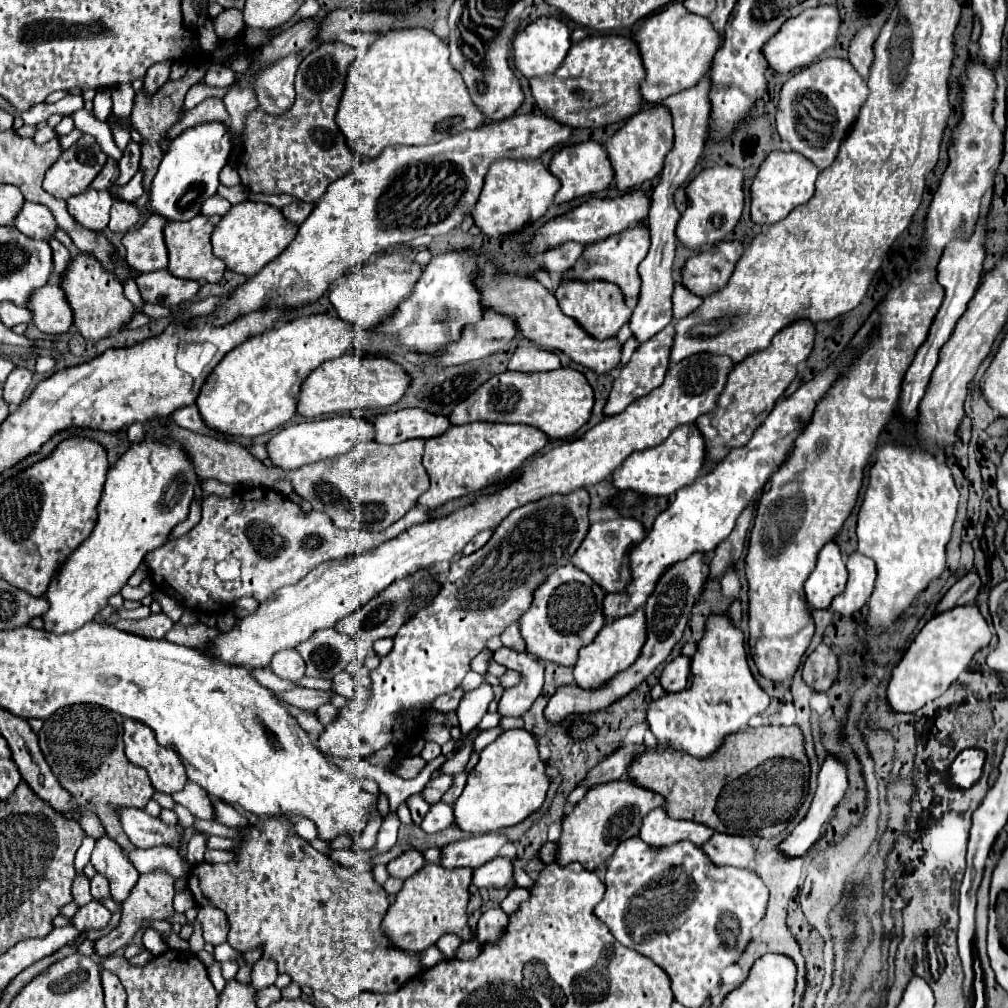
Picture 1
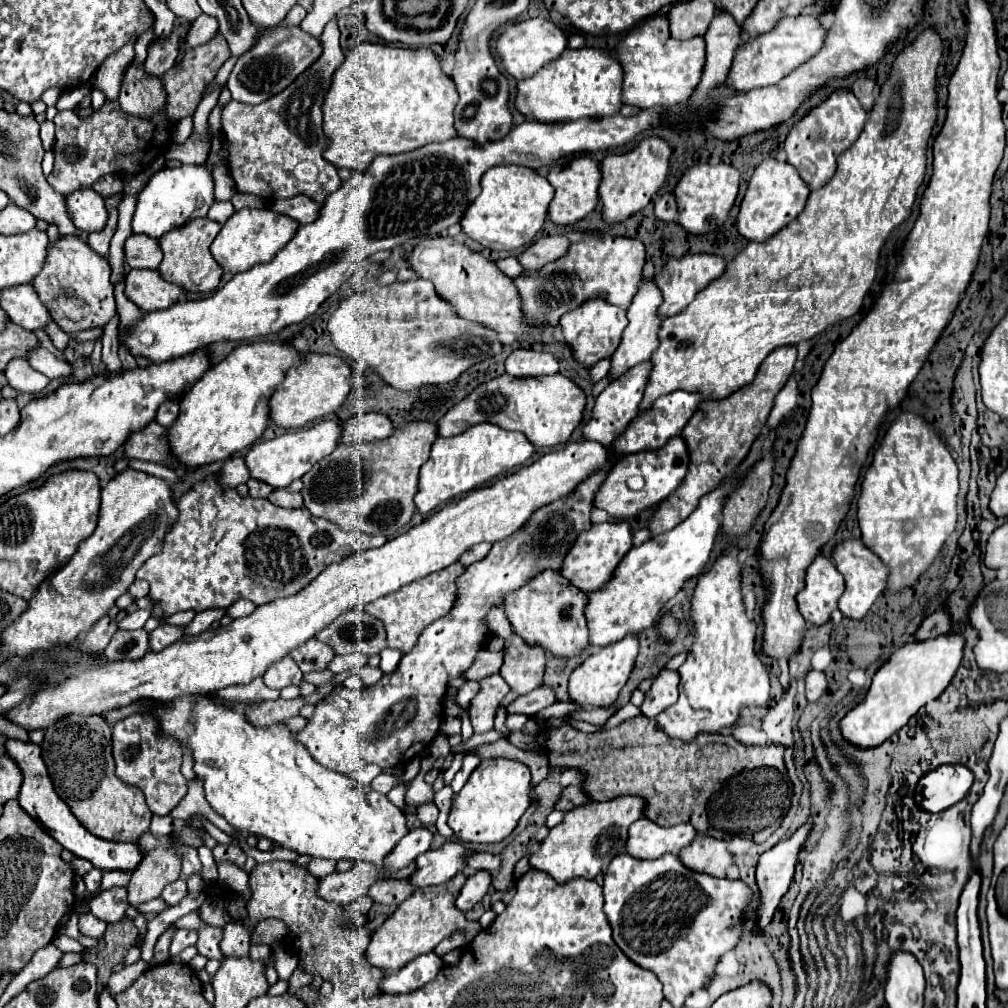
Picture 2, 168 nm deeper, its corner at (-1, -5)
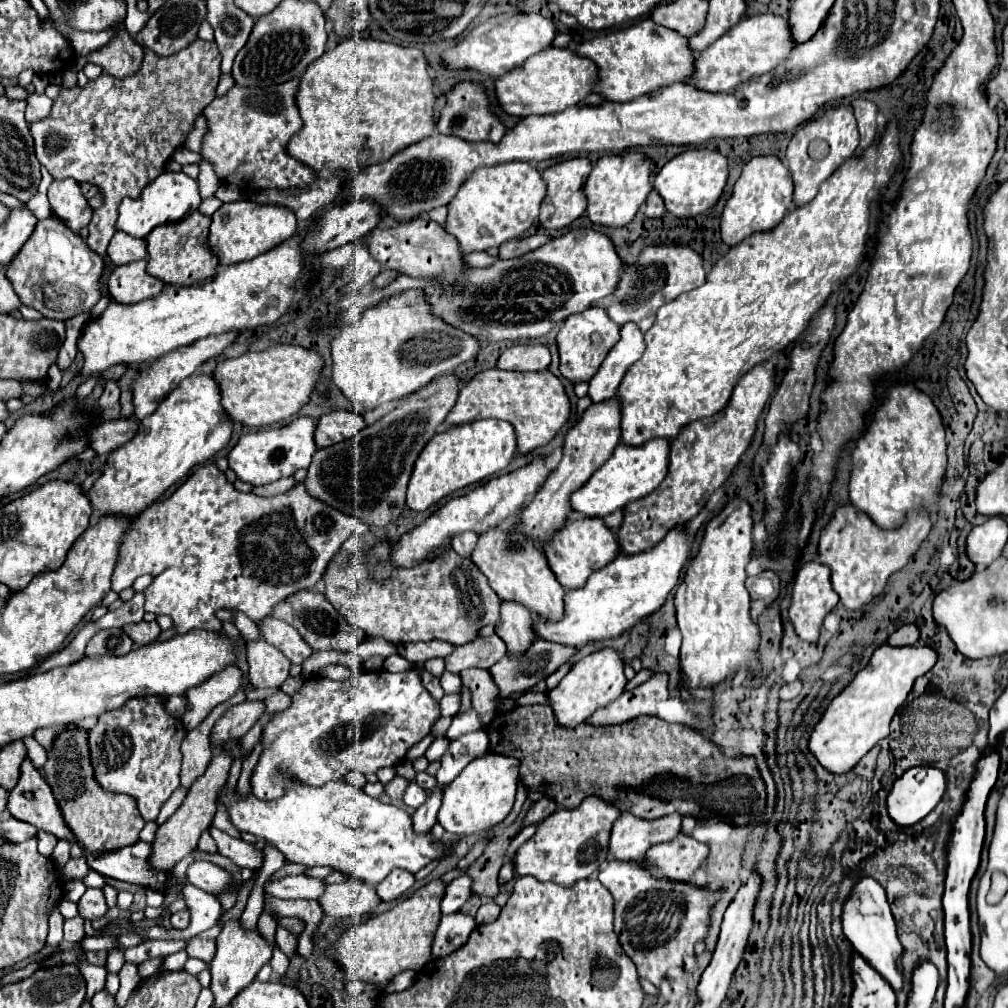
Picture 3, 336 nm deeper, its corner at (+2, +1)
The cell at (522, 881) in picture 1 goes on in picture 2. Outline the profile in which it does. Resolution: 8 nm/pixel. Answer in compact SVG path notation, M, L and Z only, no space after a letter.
M479 852L466 859L464 873L468 877L469 873L473 873L473 871L487 870L489 872L495 872L498 871L500 865L501 859L499 855L489 852Z

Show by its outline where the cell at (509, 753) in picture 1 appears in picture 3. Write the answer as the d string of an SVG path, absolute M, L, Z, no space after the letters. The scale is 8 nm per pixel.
M488 753L476 761L470 761L464 771L446 787L444 801L438 811L438 823L452 835L476 835L496 827L512 811L518 775L520 761L516 761L516 757Z

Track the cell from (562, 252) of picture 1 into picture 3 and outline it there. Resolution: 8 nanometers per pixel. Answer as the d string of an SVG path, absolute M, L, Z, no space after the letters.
M530 235L530 237L524 237L524 239L512 239L512 241L508 241L500 247L500 257L502 259L522 257L522 255L542 247L548 241L550 241L550 237L546 237L546 235Z

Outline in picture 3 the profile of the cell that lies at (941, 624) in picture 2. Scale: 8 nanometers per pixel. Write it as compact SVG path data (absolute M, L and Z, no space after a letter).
M916 623L902 625L894 635L890 635L888 645L916 645L920 639L920 629Z

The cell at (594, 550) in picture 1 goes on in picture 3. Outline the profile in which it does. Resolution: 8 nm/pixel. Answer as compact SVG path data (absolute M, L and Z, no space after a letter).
M588 517L582 521L572 521L552 541L548 541L548 545L544 545L542 549L548 557L550 569L556 573L556 579L560 581L560 585L566 591L580 589L584 585L584 581L596 569L602 569L604 565L608 565L608 561L612 561L620 553L620 545L618 545L616 535L600 517Z

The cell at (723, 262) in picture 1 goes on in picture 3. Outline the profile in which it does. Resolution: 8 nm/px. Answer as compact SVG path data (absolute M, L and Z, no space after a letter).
M646 247L638 261L634 265L628 265L622 273L620 285L616 293L612 295L610 305L606 307L610 319L618 325L624 325L628 321L638 323L638 327L646 333L654 321L656 321L656 311L664 305L674 301L680 293L692 291L700 287L706 281L706 271L704 271L704 261L700 253L696 253L690 247Z

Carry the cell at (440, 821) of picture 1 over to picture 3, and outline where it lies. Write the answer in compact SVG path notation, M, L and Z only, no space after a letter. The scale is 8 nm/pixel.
M414 781L408 785L408 789L406 789L406 793L404 793L404 803L408 805L408 807L414 807L414 809L418 809L420 805L424 805L424 801L428 799L428 793L422 789L422 787L418 787Z

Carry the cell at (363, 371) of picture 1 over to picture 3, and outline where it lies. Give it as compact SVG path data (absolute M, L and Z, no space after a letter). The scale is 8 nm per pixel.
M274 345L266 351L248 351L236 359L216 363L214 379L222 389L222 405L228 415L250 427L268 427L294 417L310 401L324 369L324 359L314 349L300 345Z

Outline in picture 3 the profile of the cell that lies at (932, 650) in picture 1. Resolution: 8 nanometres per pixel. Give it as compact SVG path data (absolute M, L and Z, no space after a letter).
M882 645L870 657L870 663L858 671L852 683L828 705L810 737L810 751L820 765L832 773L850 771L880 739L888 737L888 727L898 709L906 703L918 677L924 677L938 661L938 653L926 645L892 647Z

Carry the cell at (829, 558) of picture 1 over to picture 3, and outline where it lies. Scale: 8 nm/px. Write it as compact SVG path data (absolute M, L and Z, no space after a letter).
M808 561L800 567L796 581L794 581L794 591L792 591L792 603L788 609L790 621L794 623L794 629L802 641L818 641L822 621L824 617L838 605L838 595L830 585L830 569L818 561Z

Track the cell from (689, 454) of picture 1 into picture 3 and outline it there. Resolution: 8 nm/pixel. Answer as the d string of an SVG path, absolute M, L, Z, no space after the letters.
M650 439L640 447L630 447L620 443L614 455L600 467L582 489L572 493L572 509L588 515L588 517L604 517L614 513L616 509L624 509L630 501L642 499L650 495L666 477L668 473L668 457L670 457L670 443L668 439Z

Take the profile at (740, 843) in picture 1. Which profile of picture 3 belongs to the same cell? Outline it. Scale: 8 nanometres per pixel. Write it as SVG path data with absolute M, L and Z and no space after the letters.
M680 833L674 841L654 845L644 861L656 867L656 875L676 879L676 881L690 881L698 867L706 861L710 847L706 843L696 841L688 833Z

